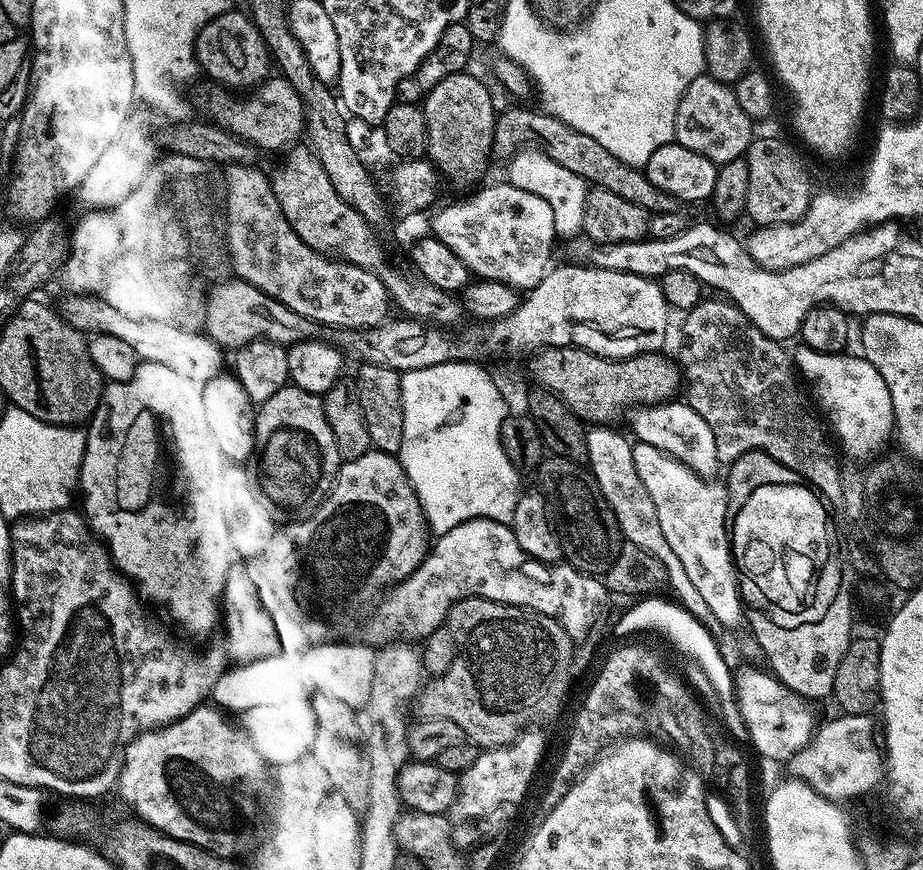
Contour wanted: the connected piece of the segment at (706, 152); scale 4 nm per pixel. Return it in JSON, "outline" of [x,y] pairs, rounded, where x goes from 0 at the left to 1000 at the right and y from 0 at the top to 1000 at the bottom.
{"outline":[[[764,85],[752,90],[752,94],[743,99],[739,117],[735,117],[731,164],[743,168],[743,172],[752,172],[752,177],[769,182],[779,191],[803,183],[809,176],[817,160],[815,146],[817,139],[808,131],[808,126],[804,126],[804,122],[800,122],[796,105],[790,98]]]}

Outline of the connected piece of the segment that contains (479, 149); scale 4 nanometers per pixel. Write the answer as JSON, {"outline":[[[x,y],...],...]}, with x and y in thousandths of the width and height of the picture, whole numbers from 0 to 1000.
{"outline":[[[504,80],[496,85],[488,85],[488,90],[475,94],[475,99],[463,102],[457,116],[459,134],[462,136],[462,149],[464,151],[463,183],[467,184],[473,199],[481,202],[490,211],[498,216],[507,216],[510,211],[519,213],[524,197],[529,193],[529,183],[534,183],[533,164],[535,163],[535,149],[537,148],[537,134],[540,124],[533,121],[533,110],[529,101],[516,87],[510,87],[510,82]]]}

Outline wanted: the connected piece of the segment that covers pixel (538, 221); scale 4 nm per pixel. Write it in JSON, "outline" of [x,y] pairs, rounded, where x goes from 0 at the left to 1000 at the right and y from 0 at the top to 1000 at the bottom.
{"outline":[[[543,209],[523,216],[508,230],[498,230],[479,240],[468,253],[467,266],[476,276],[483,278],[483,283],[488,283],[492,292],[505,301],[508,314],[519,321],[548,324],[560,333],[575,333],[587,324],[599,302],[598,279],[605,276],[600,264],[600,241],[596,241],[596,232],[592,232],[592,228],[583,228],[583,223],[574,223],[574,218],[561,218],[559,211]]]}

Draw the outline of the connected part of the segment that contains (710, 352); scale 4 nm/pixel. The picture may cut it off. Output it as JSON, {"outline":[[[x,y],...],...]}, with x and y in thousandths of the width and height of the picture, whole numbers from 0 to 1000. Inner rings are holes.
{"outline":[[[784,343],[776,344],[780,345],[759,344],[758,348],[740,360],[741,397],[737,400],[735,417],[743,440],[743,451],[745,446],[743,463],[753,474],[761,476],[765,490],[769,490],[774,508],[778,513],[781,534],[789,536],[809,518],[828,518],[834,526],[846,532],[855,544],[863,543],[861,546],[879,557],[898,580],[913,580],[915,559],[911,534],[906,534],[906,524],[897,511],[898,498],[887,482],[884,484],[875,475],[875,469],[867,456],[859,410],[849,406],[850,397],[846,392],[826,384],[826,379],[813,371],[808,361],[804,361],[804,356],[796,349]]]}

